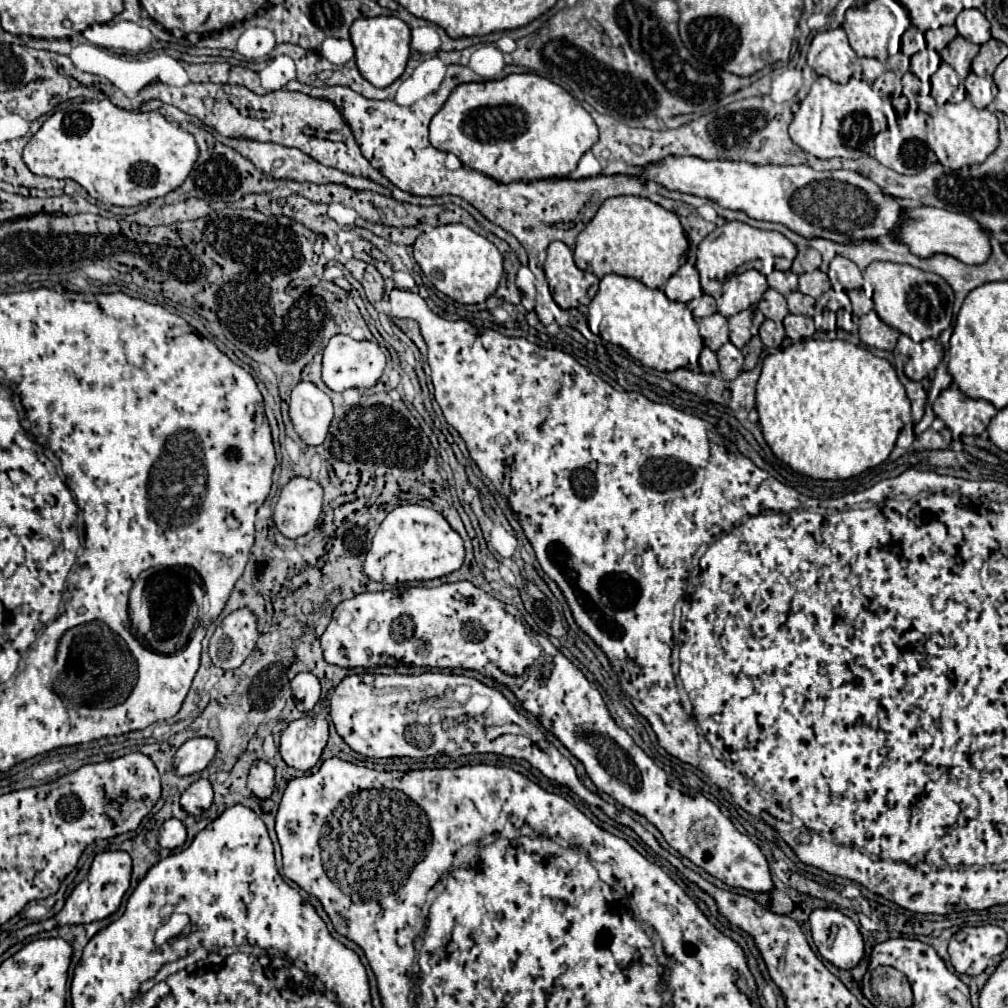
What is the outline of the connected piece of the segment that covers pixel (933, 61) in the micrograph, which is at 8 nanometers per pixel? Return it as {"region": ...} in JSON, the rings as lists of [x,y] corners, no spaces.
{"region":[[[925,49],[910,58],[910,71],[919,77],[931,77],[942,61],[939,54],[931,49]]]}

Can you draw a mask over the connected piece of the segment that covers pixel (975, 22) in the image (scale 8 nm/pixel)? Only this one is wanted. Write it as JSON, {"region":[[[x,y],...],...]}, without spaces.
{"region":[[[965,9],[963,13],[959,13],[955,27],[957,27],[961,37],[965,37],[967,41],[973,41],[977,45],[983,45],[991,39],[989,21],[977,9]]]}

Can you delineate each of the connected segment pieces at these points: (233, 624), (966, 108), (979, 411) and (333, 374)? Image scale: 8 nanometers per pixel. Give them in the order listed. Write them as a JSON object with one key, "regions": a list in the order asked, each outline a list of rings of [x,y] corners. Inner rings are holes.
{"regions":[[[[243,607],[229,613],[209,641],[209,657],[221,669],[237,669],[253,651],[259,639],[257,617]]],[[[971,101],[947,103],[939,107],[933,117],[931,129],[935,133],[933,149],[938,162],[950,169],[961,169],[965,165],[983,163],[999,145],[999,122],[989,109],[977,109]]],[[[955,385],[941,391],[937,401],[933,403],[933,411],[951,429],[954,439],[981,435],[997,413],[995,405],[983,399],[975,401],[965,393],[961,393]]],[[[335,335],[325,347],[323,355],[323,383],[331,391],[345,391],[349,387],[373,387],[385,369],[385,355],[373,341],[355,341],[349,335]]]]}

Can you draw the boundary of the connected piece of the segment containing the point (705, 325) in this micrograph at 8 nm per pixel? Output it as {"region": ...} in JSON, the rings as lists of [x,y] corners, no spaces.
{"region":[[[719,313],[699,319],[699,331],[705,341],[705,347],[709,347],[711,351],[719,351],[729,341],[727,319]]]}

